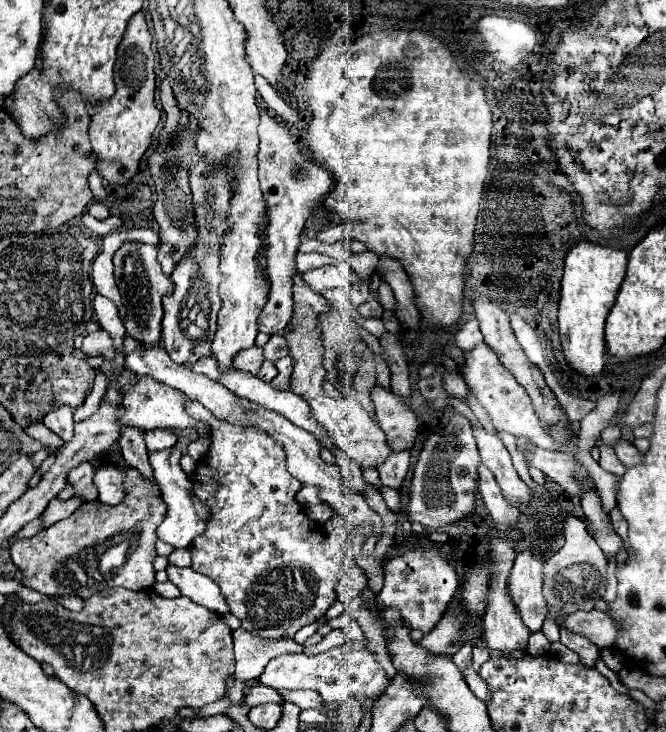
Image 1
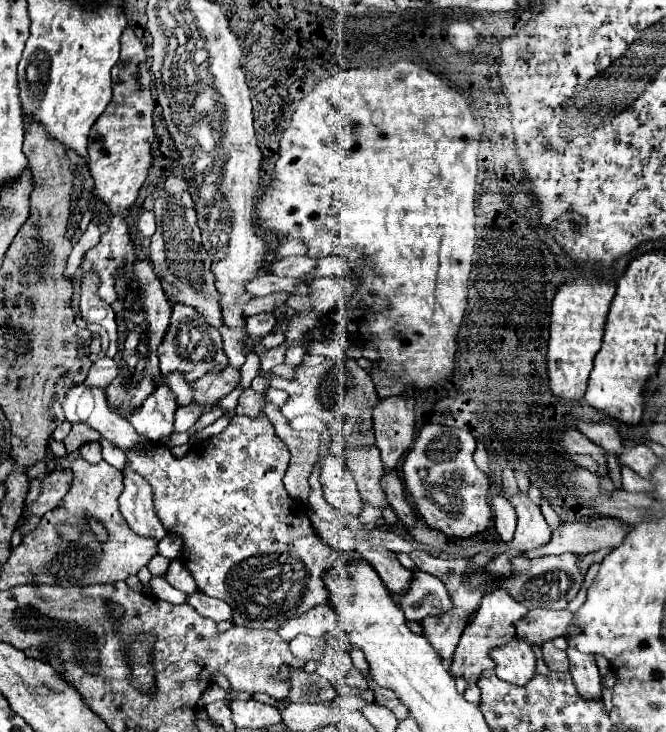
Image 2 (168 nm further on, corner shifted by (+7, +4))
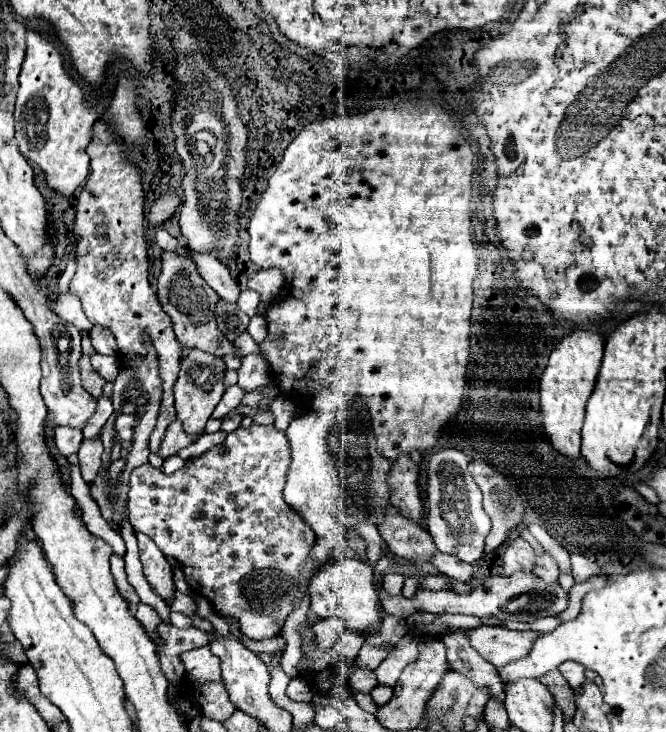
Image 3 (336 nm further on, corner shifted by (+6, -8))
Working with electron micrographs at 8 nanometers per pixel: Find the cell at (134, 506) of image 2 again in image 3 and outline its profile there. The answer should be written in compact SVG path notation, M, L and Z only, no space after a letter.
M136 532L136 540L138 540L138 548L140 548L140 562L144 566L144 576L150 582L150 586L156 590L156 594L168 602L174 594L174 582L172 582L172 566L166 560L166 556L160 552L160 548L156 548L156 544L152 540L148 540L148 536L144 536L142 532Z

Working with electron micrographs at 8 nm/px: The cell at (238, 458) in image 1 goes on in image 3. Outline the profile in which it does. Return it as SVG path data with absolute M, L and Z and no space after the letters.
M252 424L250 428L238 428L238 430L230 432L228 438L224 440L224 444L214 446L206 454L188 460L174 474L164 474L160 468L154 468L152 464L142 464L140 468L134 468L132 470L132 476L130 476L128 512L130 512L130 522L132 522L134 530L144 532L146 536L150 536L156 542L156 546L164 552L164 556L176 558L178 564L182 566L182 572L186 574L186 582L190 584L192 592L206 596L218 614L236 618L242 636L246 636L250 640L266 640L266 638L274 638L274 636L278 636L282 632L282 626L284 626L288 614L302 600L302 592L298 590L298 582L302 580L302 576L300 576L300 564L304 564L306 560L310 560L310 550L314 548L314 542L316 542L314 530L284 500L284 486L286 486L290 462L292 462L292 452L290 452L290 442L288 442L286 434L282 430L278 430L276 426Z

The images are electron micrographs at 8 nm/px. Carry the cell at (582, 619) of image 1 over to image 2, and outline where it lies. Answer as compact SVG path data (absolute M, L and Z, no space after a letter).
M535 608L515 622L515 632L517 632L517 638L533 646L533 644L543 644L547 640L563 636L569 624L571 624L569 610Z

